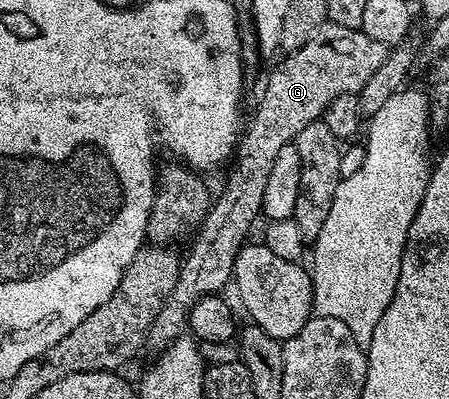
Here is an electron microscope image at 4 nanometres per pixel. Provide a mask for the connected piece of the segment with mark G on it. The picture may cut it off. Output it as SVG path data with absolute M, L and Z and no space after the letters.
M325 24L305 46L286 53L286 58L270 72L253 114L253 127L244 131L235 152L233 171L225 182L225 191L218 202L216 199L210 205L205 219L197 227L189 259L186 257L182 261L175 288L151 324L148 349L160 352L168 348L186 333L189 313L198 300L208 294L221 294L228 282L230 285L237 254L246 245L248 238L245 237L253 221L262 217L263 191L267 189L267 176L271 176L271 164L275 164L279 148L290 145L307 124L318 121L335 96L357 94L362 90L389 52L390 47L379 40L371 40L371 36L360 29Z

